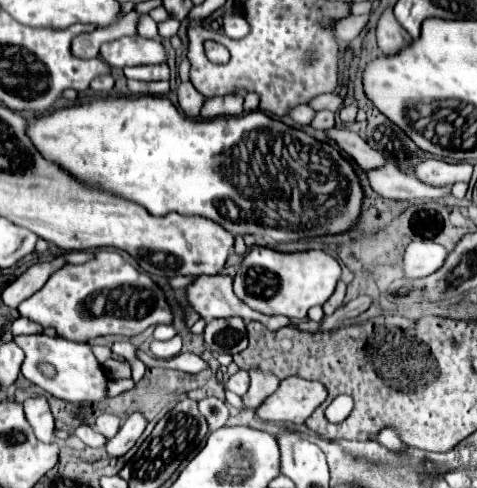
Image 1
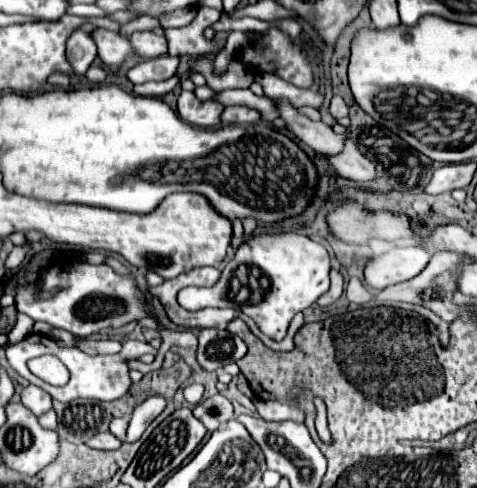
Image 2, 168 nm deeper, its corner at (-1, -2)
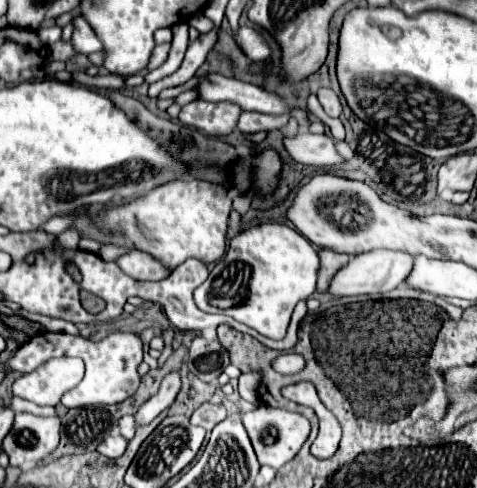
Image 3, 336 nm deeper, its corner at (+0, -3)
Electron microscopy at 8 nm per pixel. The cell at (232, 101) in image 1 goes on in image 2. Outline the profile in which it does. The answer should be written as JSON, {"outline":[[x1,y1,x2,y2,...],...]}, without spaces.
{"outline":[[229,106,221,116,223,124,255,124,261,120,261,112,247,106]]}

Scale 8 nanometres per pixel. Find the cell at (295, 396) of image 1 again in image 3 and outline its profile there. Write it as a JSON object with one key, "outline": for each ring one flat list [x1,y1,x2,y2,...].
{"outline":[[312,399,312,407,314,407,314,411,320,419,320,431,318,431,318,437,312,443,310,451,312,451,312,455,316,455,320,459,326,459,326,457,332,457,338,451,340,425,338,425,336,417,318,399]]}

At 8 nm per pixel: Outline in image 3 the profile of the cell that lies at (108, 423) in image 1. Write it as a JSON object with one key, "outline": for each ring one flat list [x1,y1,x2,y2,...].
{"outline":[[126,415,118,421,118,431,124,439,132,439,134,433,136,433,136,423,134,423,134,417,132,415]]}

